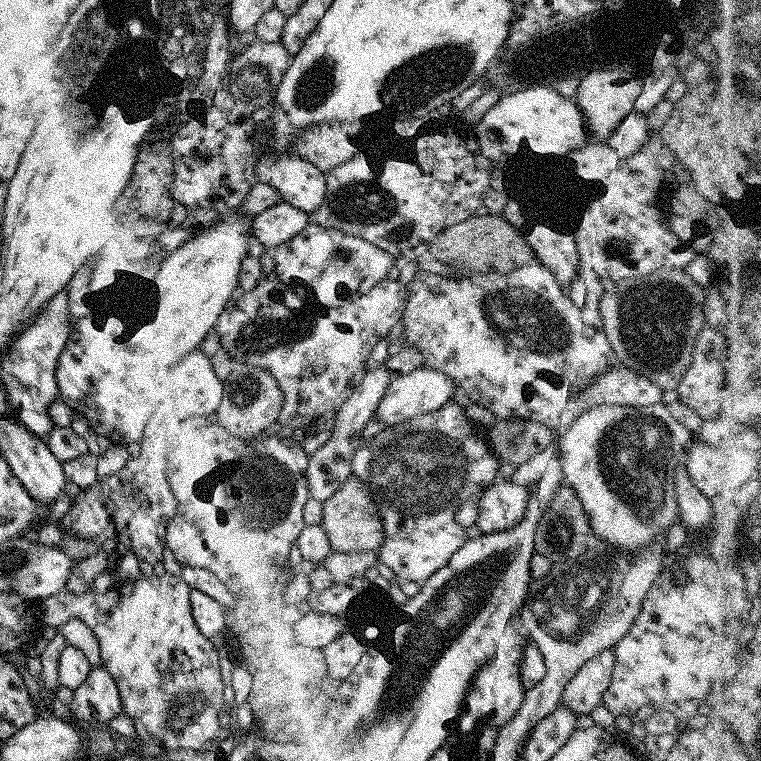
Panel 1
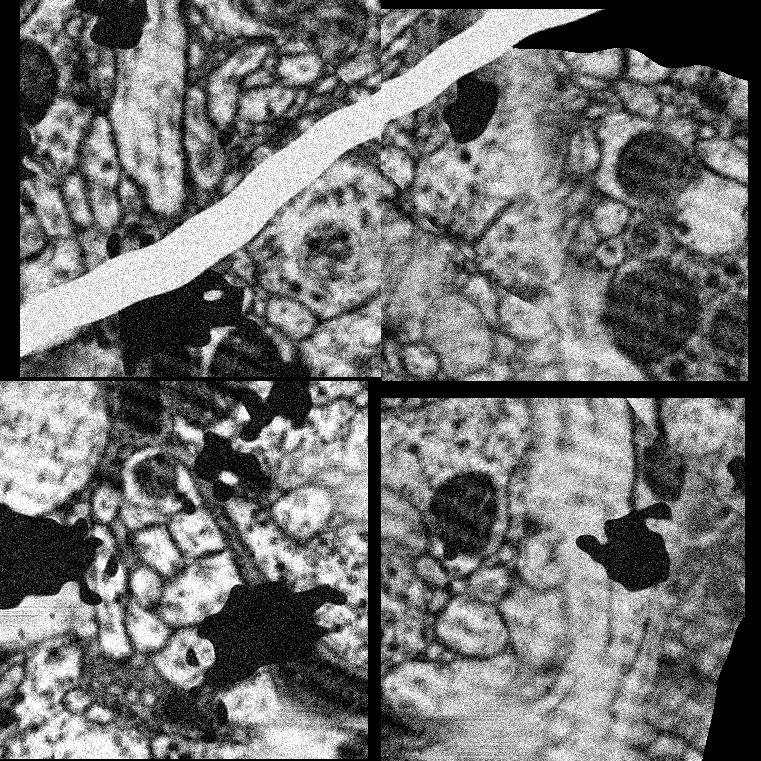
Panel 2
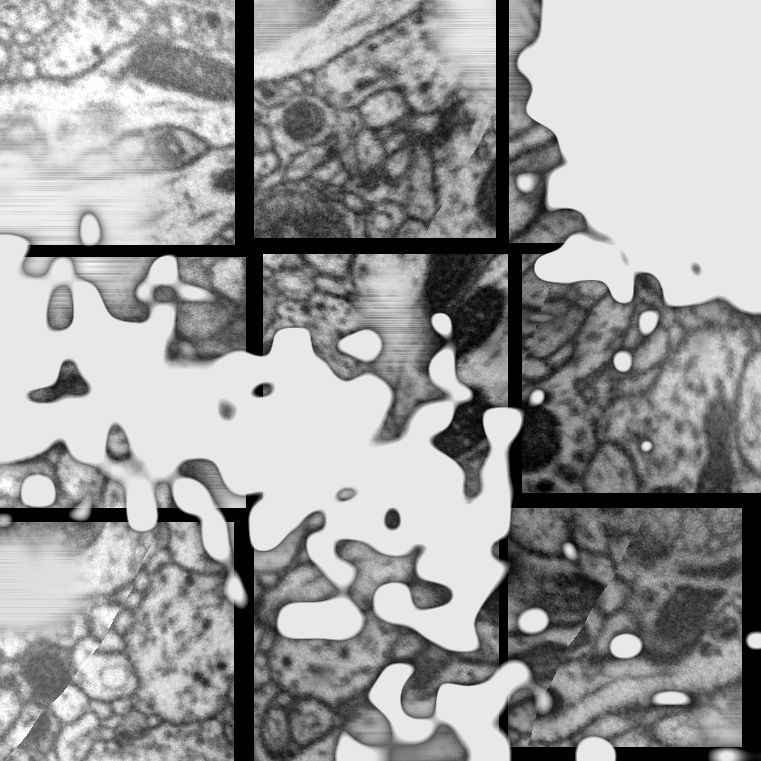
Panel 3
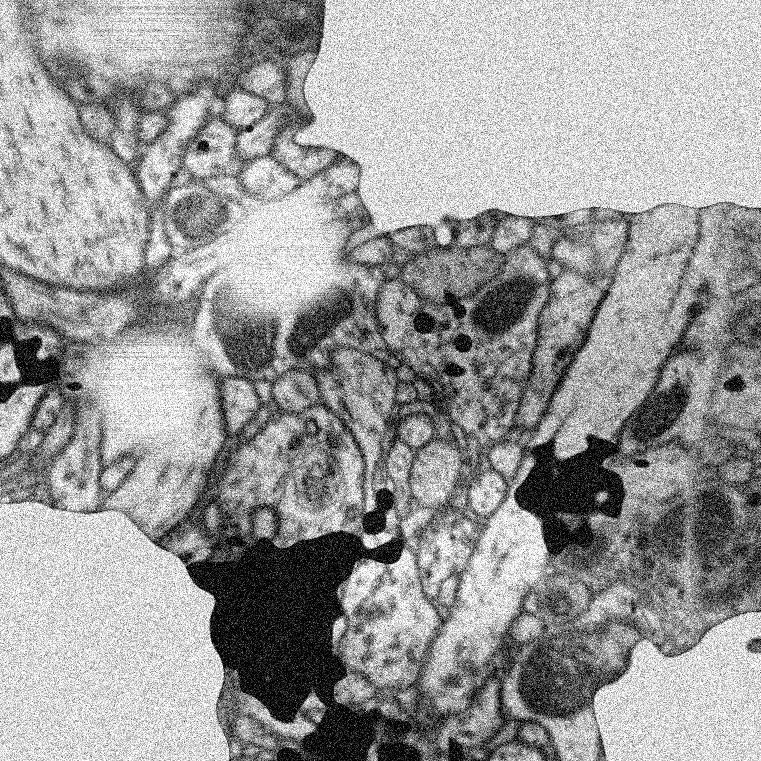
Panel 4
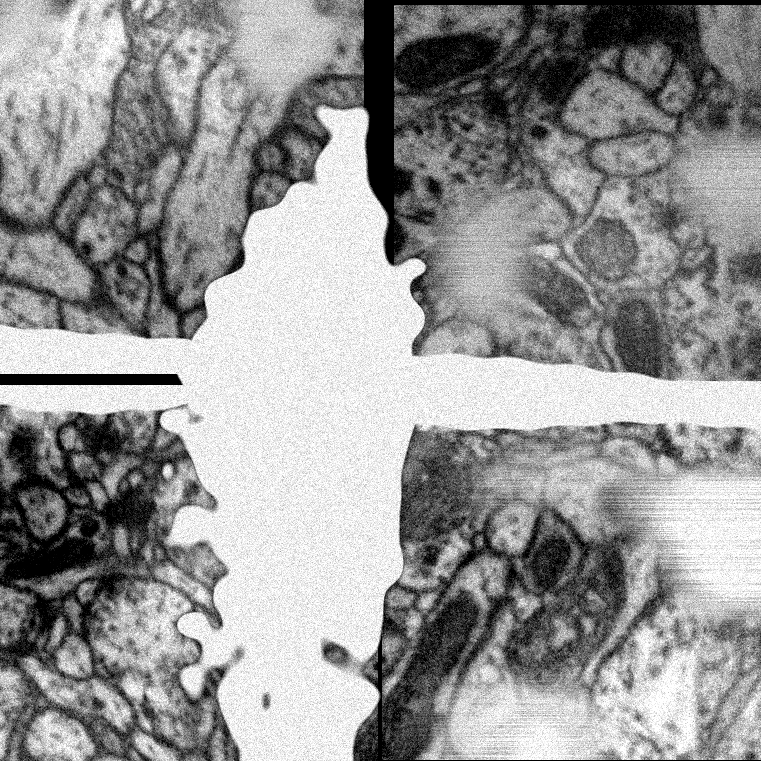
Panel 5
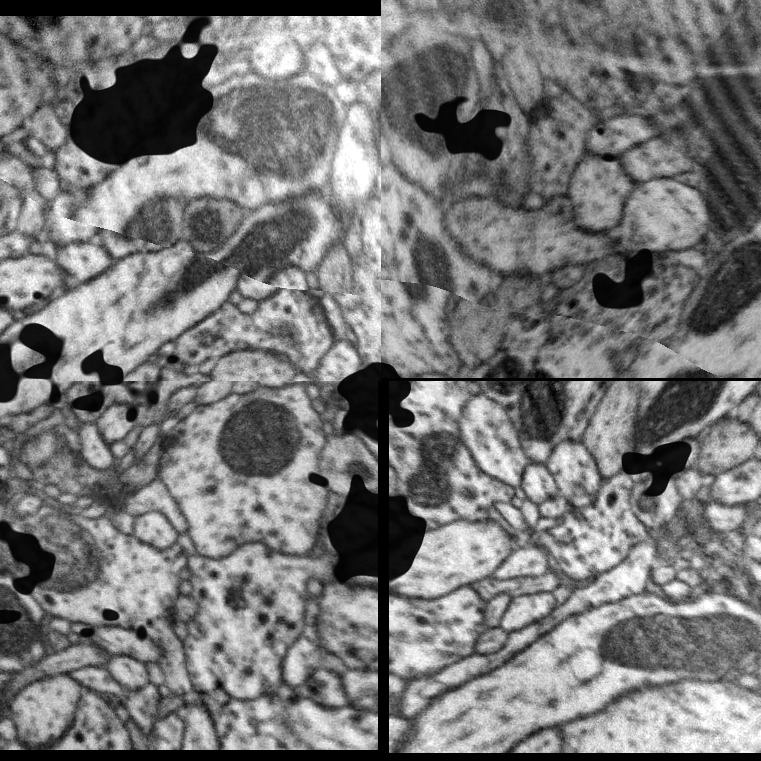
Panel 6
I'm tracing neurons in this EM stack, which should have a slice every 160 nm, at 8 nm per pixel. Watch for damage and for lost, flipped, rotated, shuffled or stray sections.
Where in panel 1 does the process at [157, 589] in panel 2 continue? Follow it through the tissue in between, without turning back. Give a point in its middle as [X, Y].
[254, 77]

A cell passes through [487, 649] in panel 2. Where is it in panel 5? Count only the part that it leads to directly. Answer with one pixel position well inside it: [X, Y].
[637, 155]

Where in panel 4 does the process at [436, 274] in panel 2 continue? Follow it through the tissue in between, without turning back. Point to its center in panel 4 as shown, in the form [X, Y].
[400, 463]

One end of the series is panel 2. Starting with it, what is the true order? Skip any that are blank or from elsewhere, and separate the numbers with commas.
2, 4, 3, 6, 1, 5

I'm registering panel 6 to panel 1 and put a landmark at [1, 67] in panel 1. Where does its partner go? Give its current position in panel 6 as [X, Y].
[729, 746]

